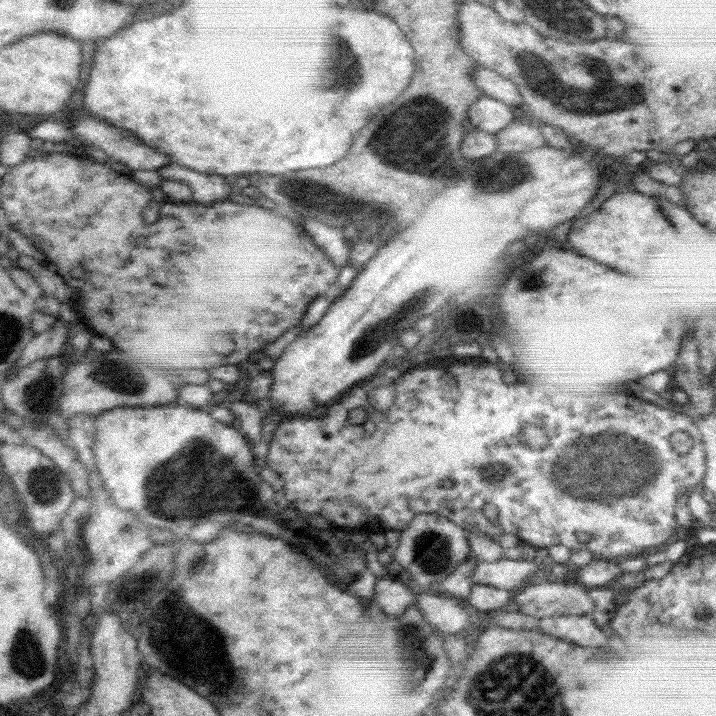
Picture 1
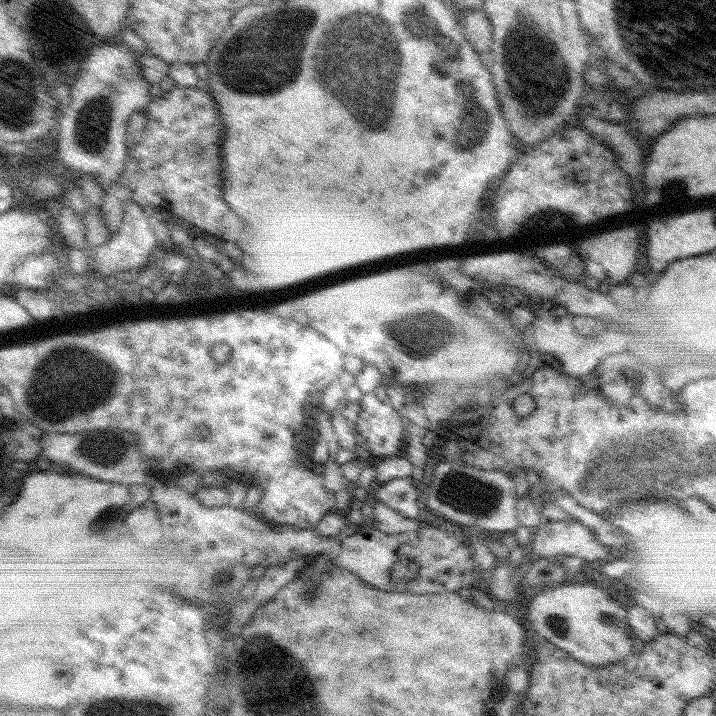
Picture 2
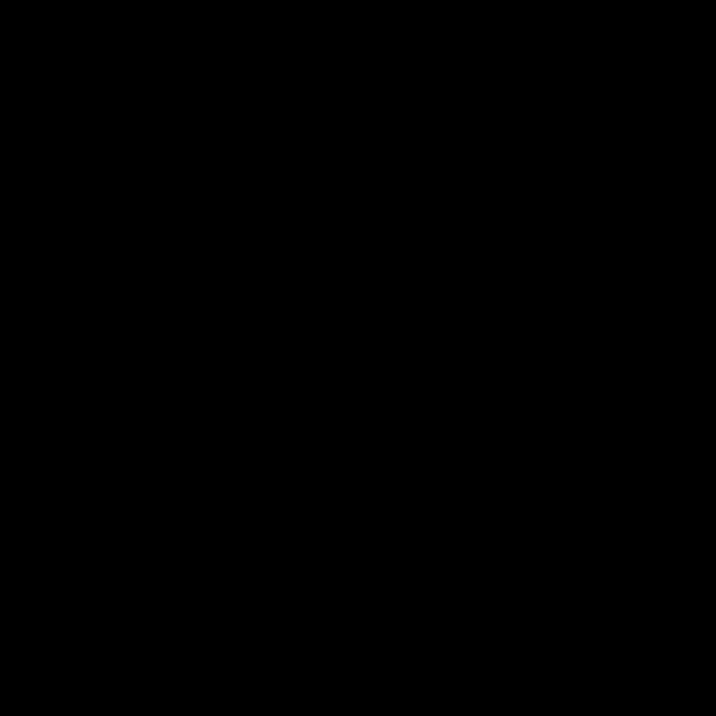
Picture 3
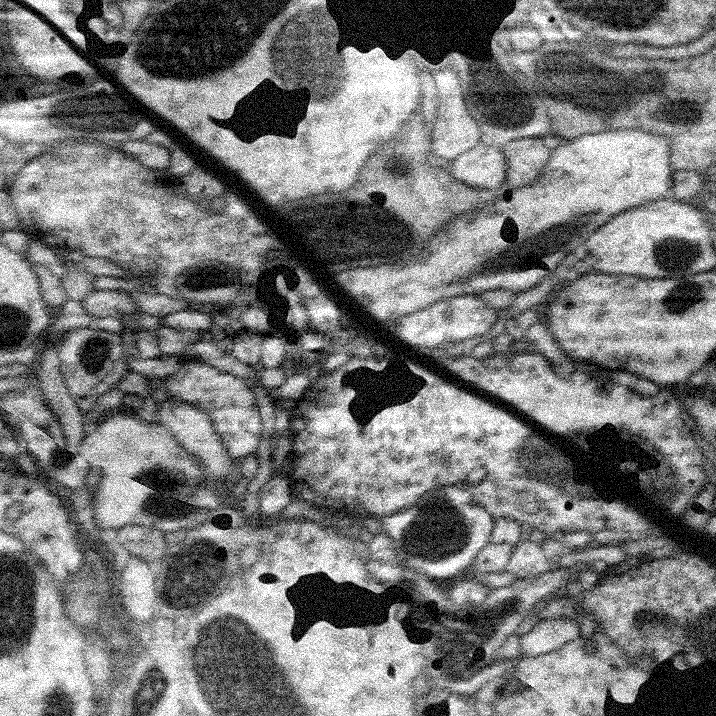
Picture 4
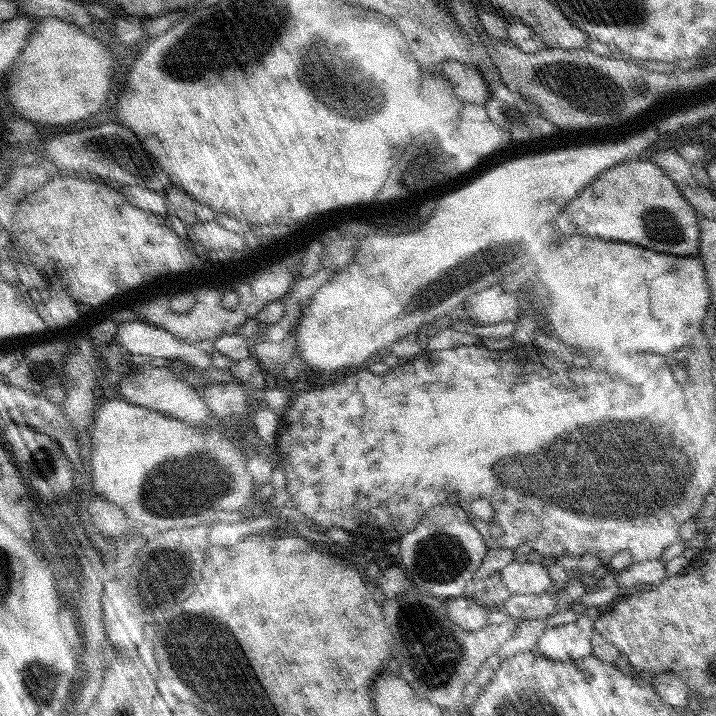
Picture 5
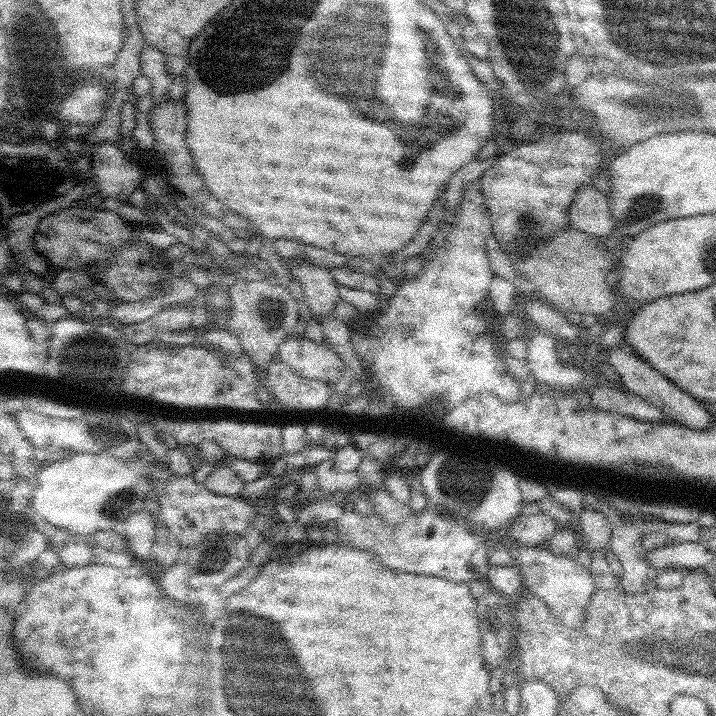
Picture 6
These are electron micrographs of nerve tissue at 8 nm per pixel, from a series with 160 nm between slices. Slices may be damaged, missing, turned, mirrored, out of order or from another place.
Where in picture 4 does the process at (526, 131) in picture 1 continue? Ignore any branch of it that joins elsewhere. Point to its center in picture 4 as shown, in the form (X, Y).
(527, 158)

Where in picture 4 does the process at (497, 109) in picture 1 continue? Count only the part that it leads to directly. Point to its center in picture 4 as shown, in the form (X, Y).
(456, 132)

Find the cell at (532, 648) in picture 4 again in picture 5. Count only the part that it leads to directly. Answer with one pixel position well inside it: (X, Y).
(574, 642)

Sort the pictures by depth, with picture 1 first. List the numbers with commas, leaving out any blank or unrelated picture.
1, 5, 4, 6, 2

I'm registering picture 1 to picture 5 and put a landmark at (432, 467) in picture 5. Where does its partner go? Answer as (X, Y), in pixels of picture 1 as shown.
(428, 470)

